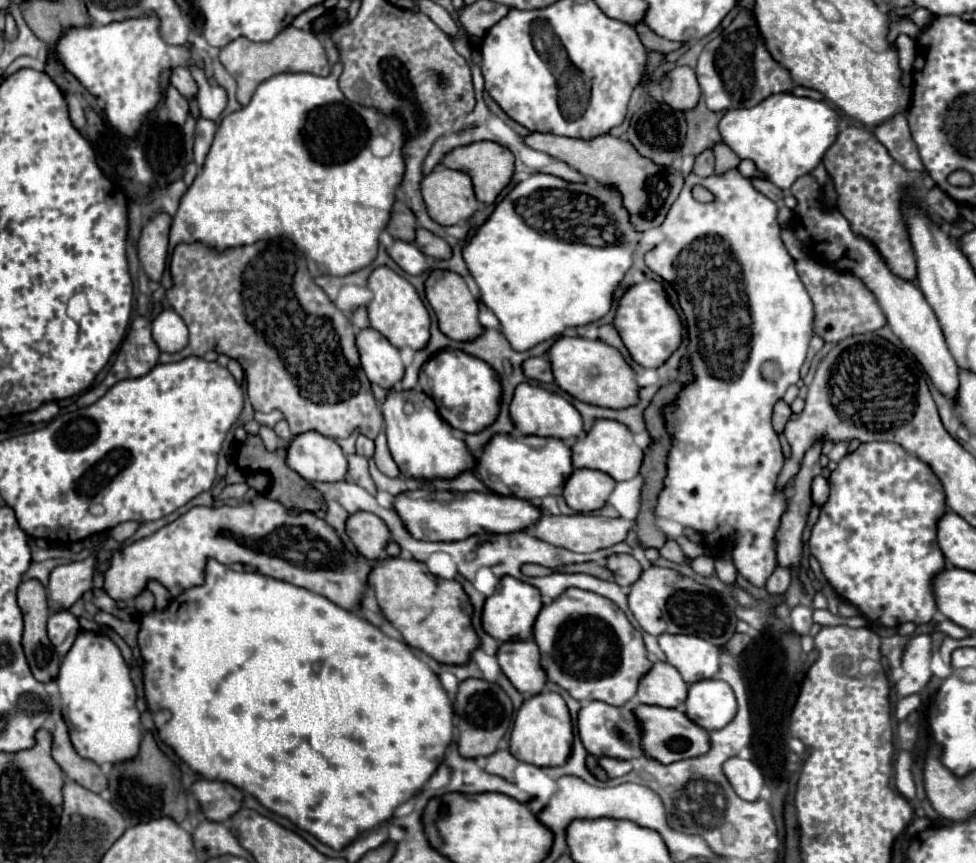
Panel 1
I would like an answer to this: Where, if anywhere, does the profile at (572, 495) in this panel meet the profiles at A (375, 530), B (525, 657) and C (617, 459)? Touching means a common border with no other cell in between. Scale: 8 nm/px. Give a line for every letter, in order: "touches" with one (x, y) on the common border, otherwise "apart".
A: apart
B: apart
C: touches (599, 470)

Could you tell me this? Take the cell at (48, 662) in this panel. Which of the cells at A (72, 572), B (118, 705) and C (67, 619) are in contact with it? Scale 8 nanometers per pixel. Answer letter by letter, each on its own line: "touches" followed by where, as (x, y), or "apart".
A: touches (47, 600)
B: touches (58, 670)
C: touches (49, 639)

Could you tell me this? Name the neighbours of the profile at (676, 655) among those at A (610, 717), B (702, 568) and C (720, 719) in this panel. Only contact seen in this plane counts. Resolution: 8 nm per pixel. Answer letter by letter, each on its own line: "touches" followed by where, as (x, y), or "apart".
A: apart
B: apart
C: touches (702, 679)

